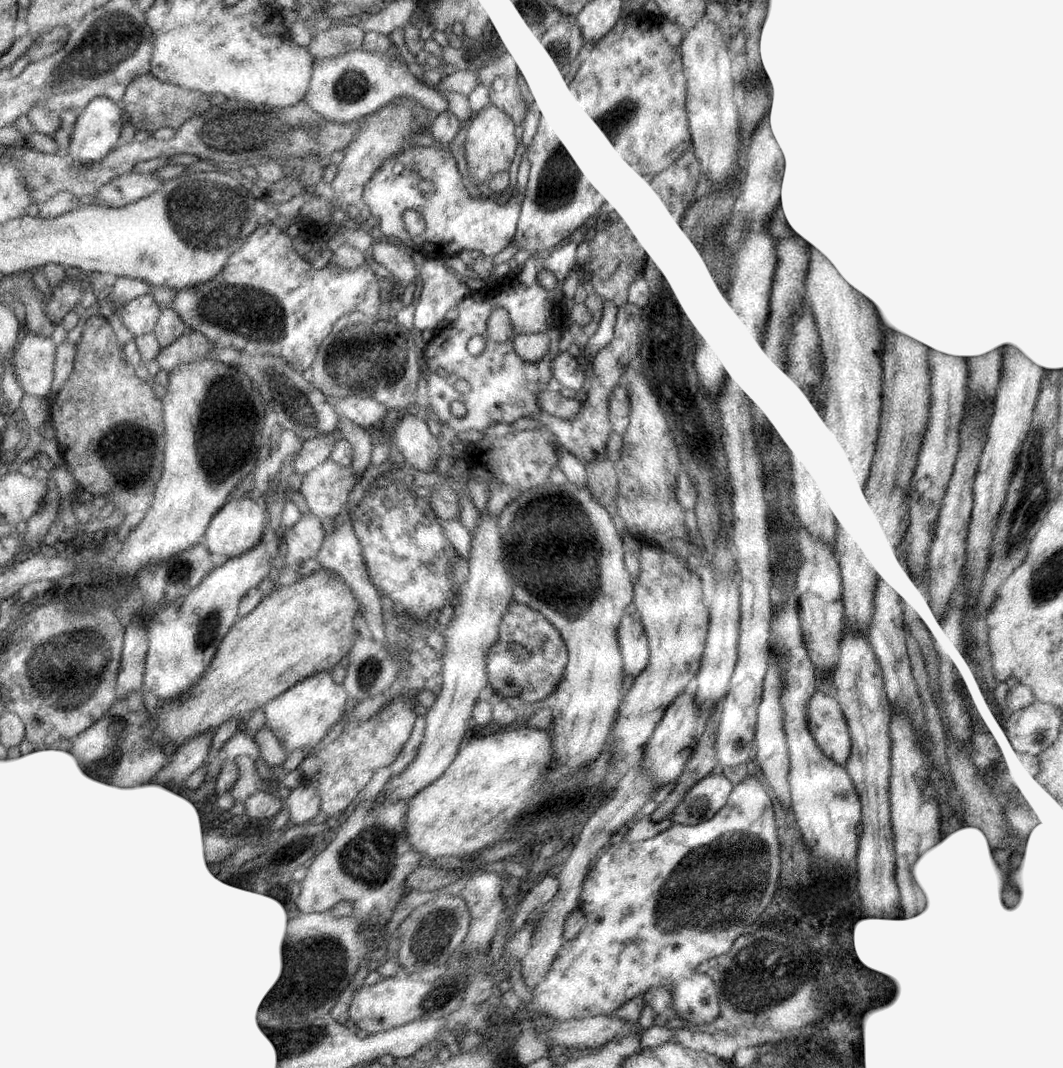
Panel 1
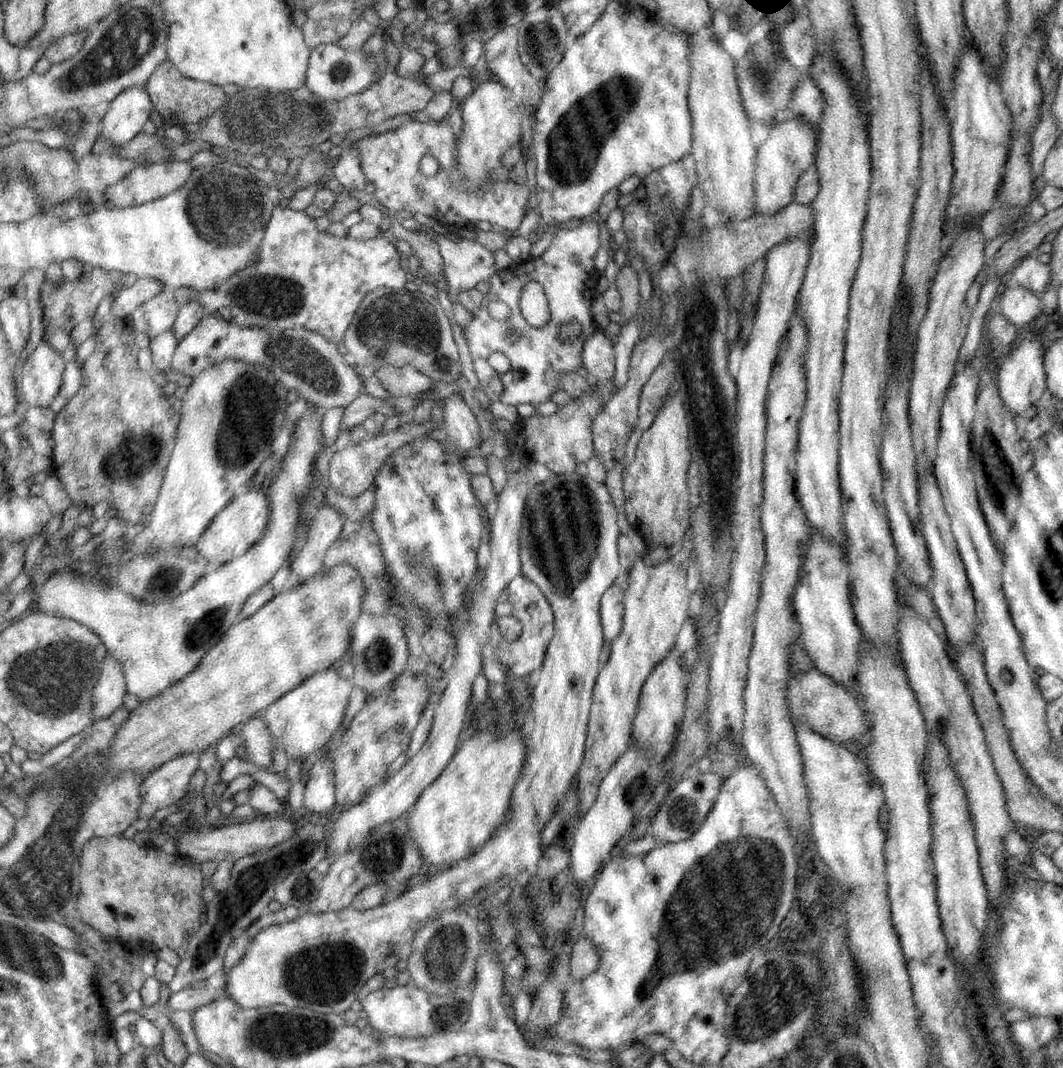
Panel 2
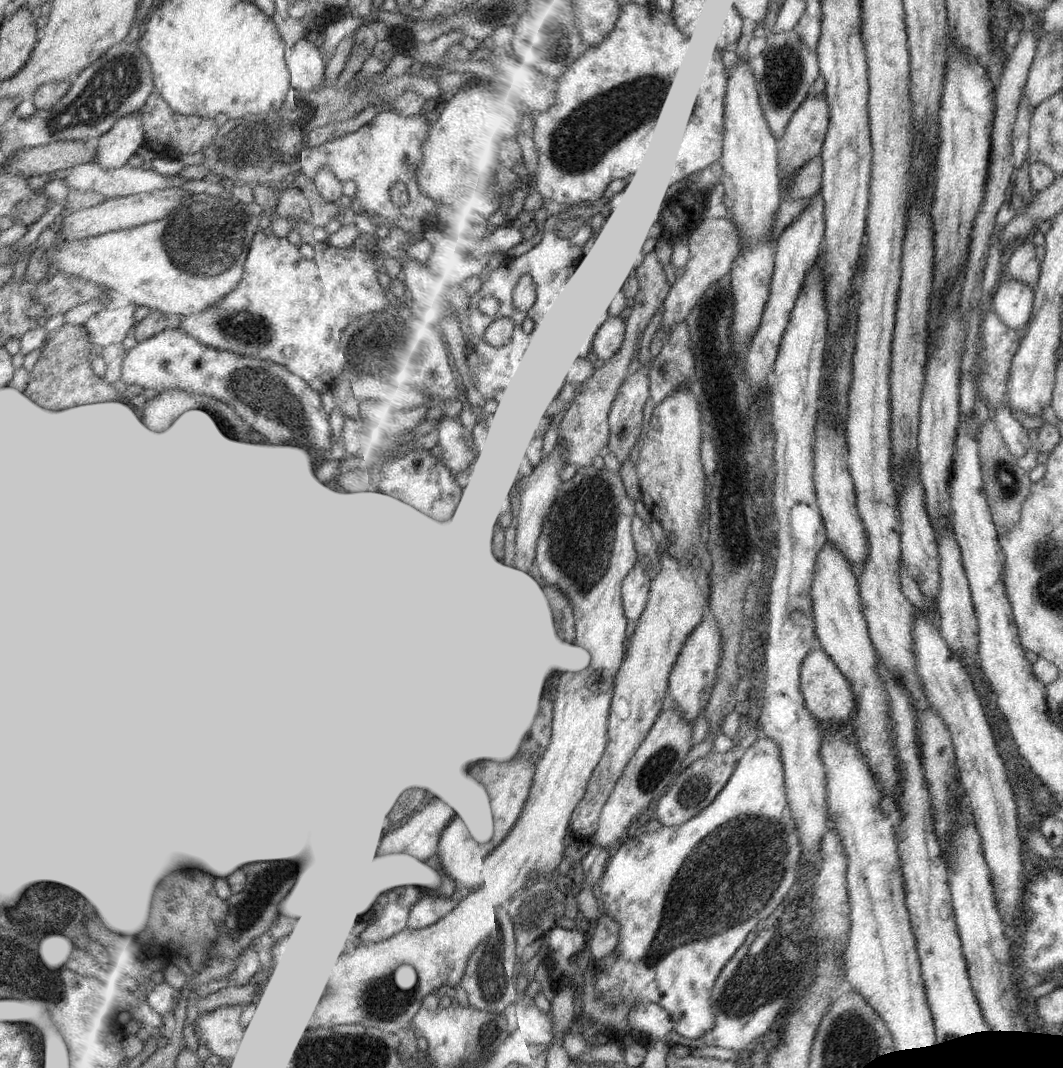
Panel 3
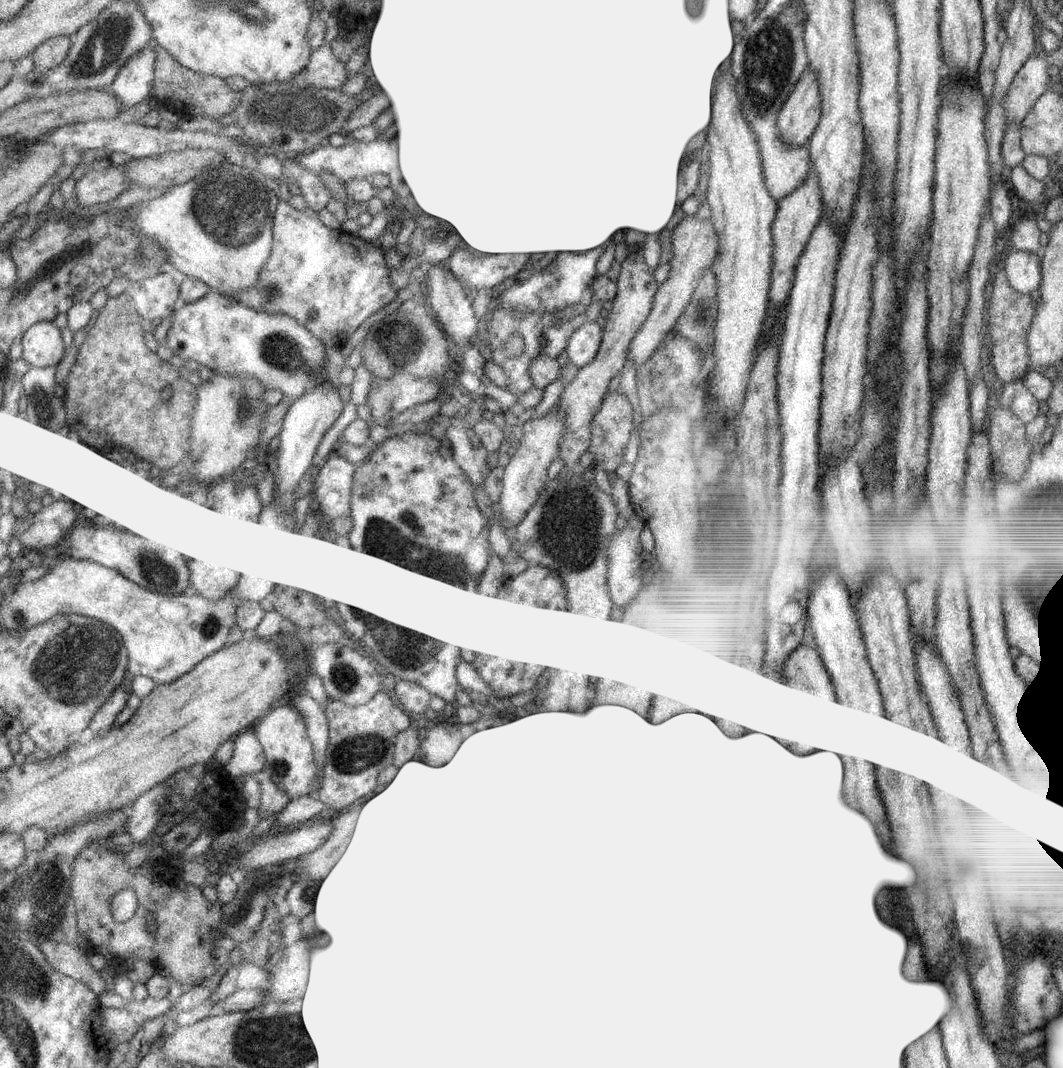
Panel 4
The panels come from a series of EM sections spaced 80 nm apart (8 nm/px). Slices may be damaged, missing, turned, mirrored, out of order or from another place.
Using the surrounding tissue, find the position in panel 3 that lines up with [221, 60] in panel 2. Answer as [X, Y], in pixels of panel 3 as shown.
[208, 92]

